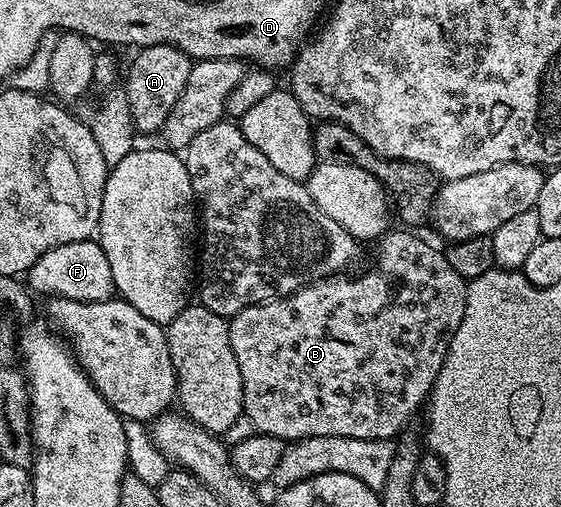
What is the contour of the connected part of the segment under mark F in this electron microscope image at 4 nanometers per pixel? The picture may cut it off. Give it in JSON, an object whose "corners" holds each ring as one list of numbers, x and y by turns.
{"corners":[[95,238,52,248,37,258,25,273,25,280,32,293,44,292,47,298,64,296,77,302,101,302,113,296,109,258,105,258,105,250]]}

